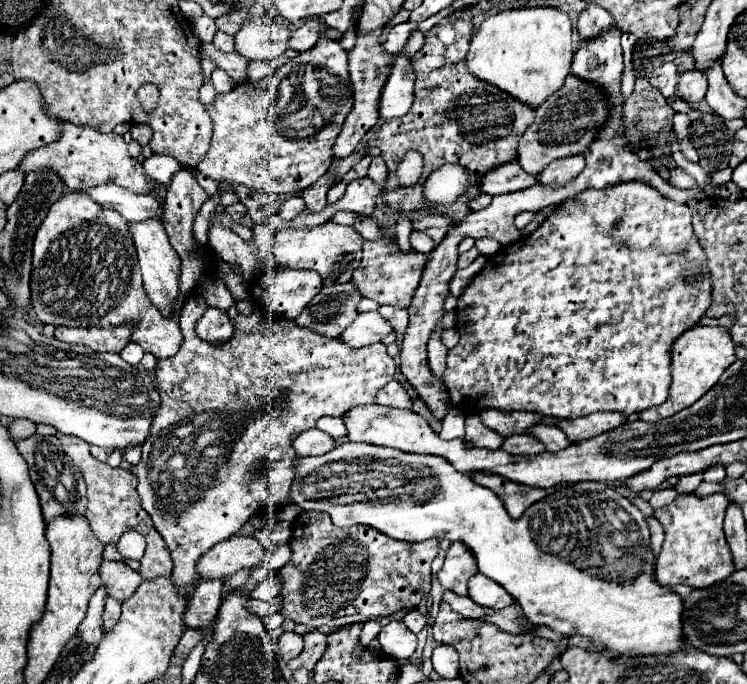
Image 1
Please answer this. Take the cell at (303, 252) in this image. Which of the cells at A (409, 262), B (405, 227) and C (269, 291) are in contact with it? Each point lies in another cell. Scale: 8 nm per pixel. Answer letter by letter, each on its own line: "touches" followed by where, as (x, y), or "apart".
A: touches (359, 260)
B: apart
C: touches (304, 268)

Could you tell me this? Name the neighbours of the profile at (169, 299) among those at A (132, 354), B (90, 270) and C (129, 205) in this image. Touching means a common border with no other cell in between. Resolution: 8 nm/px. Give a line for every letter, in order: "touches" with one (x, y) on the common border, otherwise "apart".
A: apart
B: touches (141, 276)
C: touches (146, 219)

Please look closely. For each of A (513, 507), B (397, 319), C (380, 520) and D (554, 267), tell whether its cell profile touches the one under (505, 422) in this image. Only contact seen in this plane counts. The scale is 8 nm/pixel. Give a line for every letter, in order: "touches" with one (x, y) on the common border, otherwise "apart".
A: apart
B: apart
C: apart
D: touches (513, 410)

